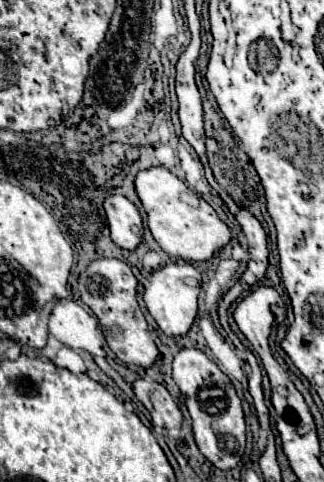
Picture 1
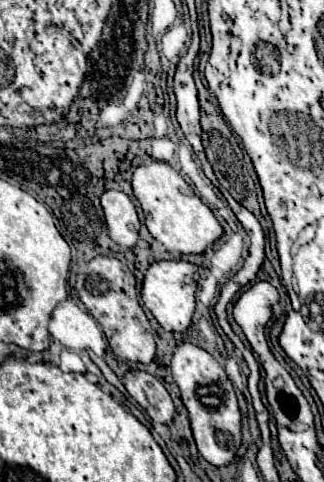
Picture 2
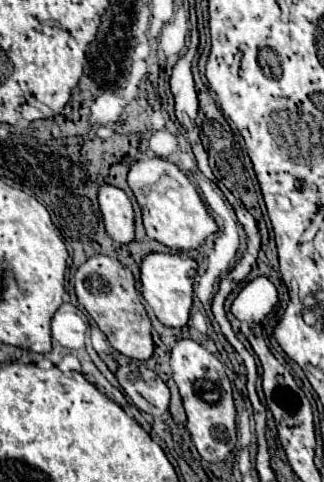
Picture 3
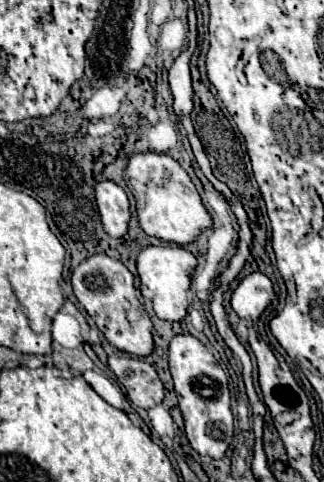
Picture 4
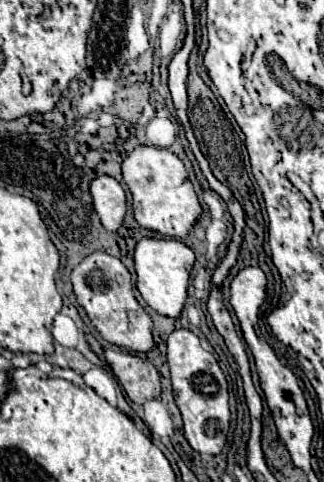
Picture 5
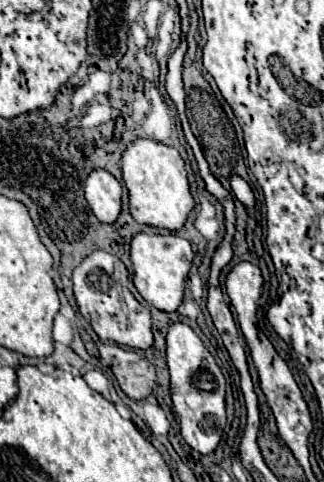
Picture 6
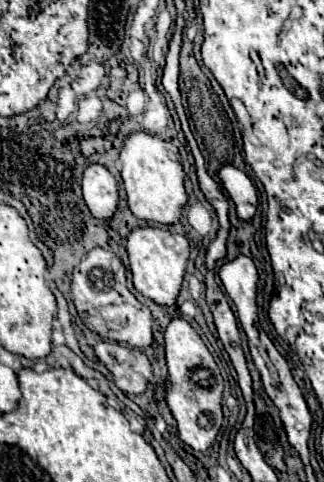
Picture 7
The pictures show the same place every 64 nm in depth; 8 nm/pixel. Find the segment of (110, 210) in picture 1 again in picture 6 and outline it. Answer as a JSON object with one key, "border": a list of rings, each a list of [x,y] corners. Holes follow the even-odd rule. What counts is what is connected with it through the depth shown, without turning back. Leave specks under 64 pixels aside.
{"border":[[[102,168],[92,170],[86,178],[84,194],[86,194],[88,206],[92,208],[94,216],[100,222],[104,222],[104,224],[116,222],[116,218],[120,214],[120,206],[122,206],[122,202],[120,202],[122,188],[110,172],[106,172]]]}

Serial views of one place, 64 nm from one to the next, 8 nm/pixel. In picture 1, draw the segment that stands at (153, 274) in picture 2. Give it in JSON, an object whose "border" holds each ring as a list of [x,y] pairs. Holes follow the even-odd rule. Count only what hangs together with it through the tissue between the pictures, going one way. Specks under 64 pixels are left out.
{"border":[[[188,262],[166,264],[162,268],[156,268],[150,274],[148,286],[144,290],[144,304],[164,334],[182,336],[190,330],[190,326],[196,318],[196,310],[198,310],[200,280],[202,280],[200,272]]]}

